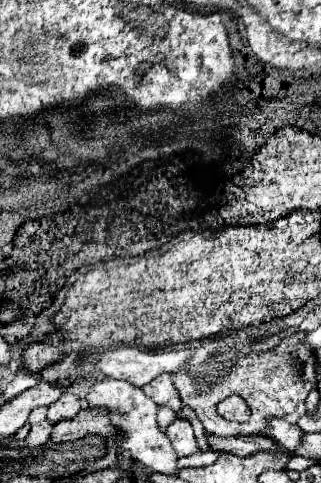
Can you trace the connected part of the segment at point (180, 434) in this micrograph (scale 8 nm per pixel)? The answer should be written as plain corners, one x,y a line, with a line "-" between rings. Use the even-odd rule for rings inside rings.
176,418
168,426
166,436
172,440
172,448
176,448
178,456
192,456
194,452
198,452
198,442
196,442
194,430
192,430
188,420

